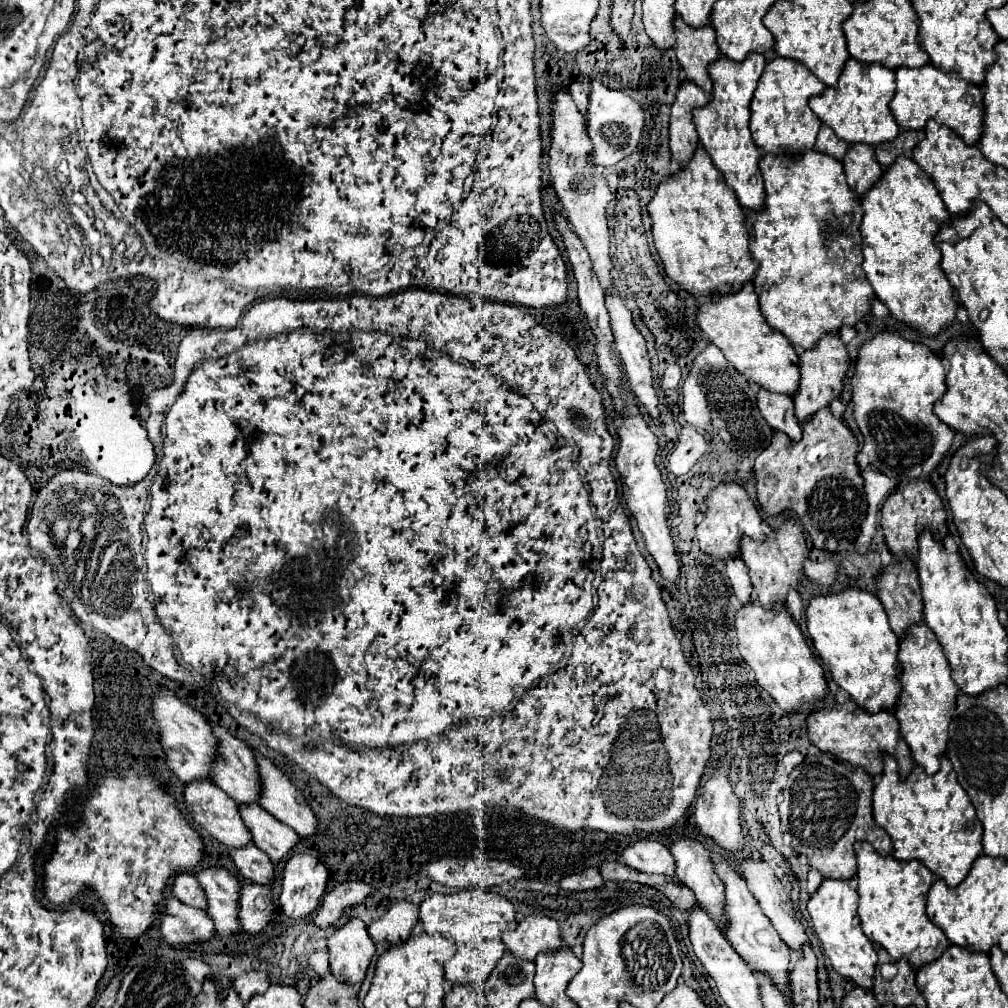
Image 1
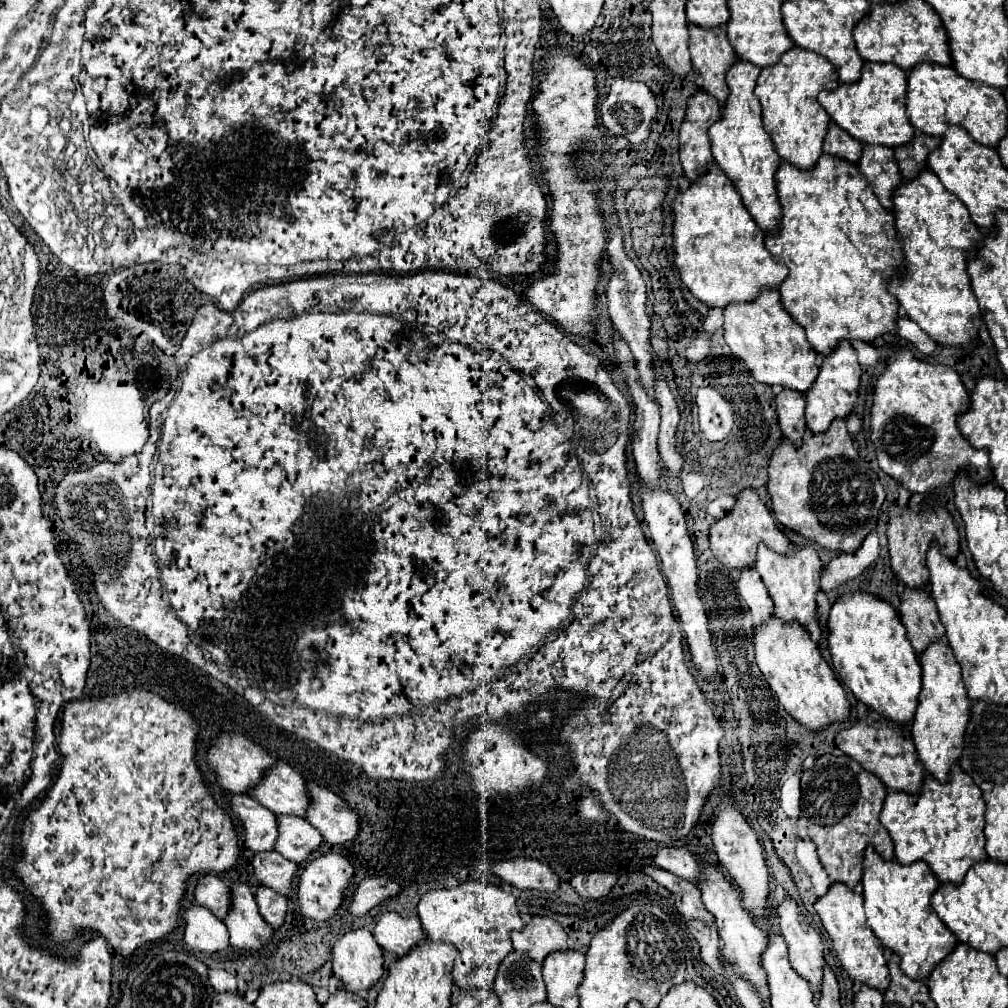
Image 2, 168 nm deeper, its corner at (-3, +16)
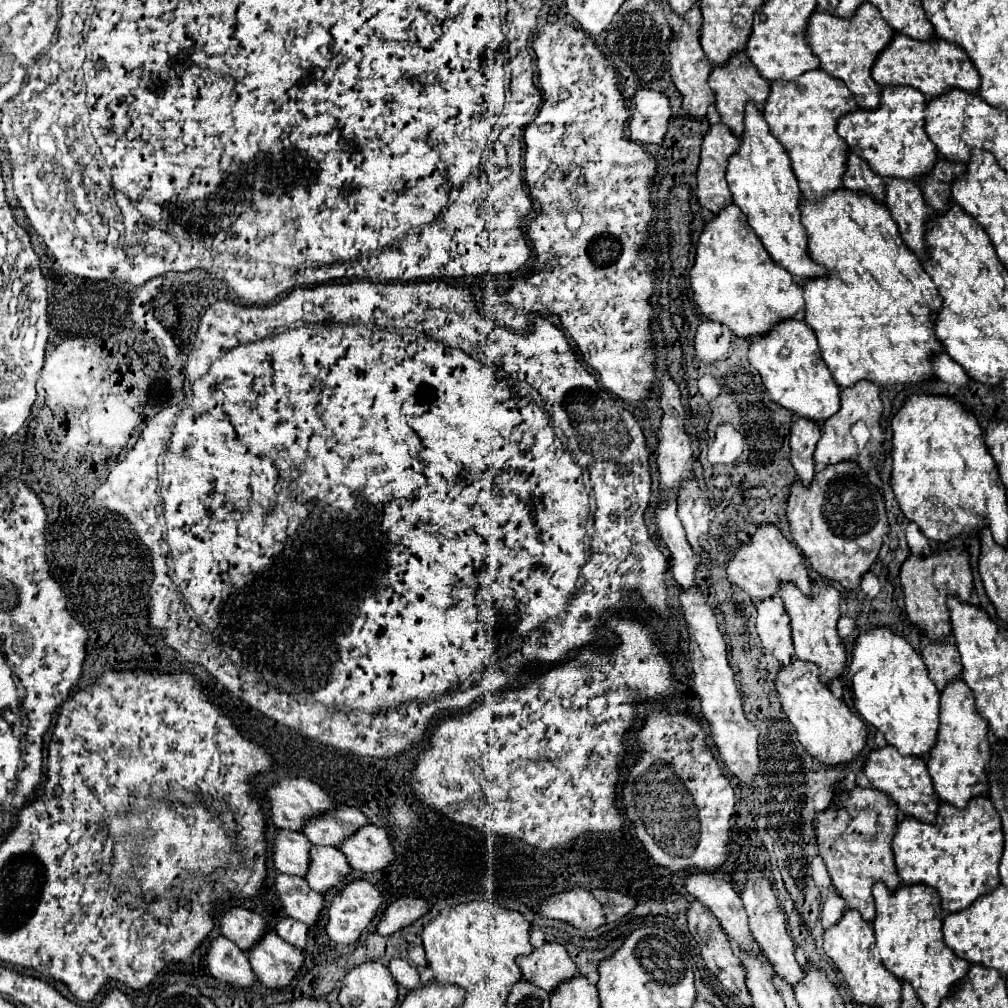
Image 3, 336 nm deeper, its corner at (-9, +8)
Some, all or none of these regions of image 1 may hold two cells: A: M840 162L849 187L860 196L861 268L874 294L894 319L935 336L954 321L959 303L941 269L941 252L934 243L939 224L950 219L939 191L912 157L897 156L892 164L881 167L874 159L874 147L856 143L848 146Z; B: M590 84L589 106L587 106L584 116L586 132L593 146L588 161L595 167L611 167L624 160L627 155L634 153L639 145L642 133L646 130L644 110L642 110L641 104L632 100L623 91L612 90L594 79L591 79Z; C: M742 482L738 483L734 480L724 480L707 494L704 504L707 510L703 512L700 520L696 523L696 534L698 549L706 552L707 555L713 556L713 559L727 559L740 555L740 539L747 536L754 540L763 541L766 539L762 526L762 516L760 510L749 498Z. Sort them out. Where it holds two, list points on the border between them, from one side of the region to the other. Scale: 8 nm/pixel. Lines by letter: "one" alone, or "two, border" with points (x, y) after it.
A: two, border (884, 167), (880, 176), (862, 196)
B: one
C: one

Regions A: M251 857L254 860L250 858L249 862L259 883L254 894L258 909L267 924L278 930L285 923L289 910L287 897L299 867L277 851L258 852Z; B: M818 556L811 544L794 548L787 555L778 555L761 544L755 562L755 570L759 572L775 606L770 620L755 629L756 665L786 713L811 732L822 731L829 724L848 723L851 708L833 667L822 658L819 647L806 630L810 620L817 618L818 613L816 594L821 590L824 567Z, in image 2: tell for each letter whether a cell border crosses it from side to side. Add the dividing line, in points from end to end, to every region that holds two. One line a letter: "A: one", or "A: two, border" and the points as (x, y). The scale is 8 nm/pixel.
A: two, border (259, 885), (265, 885), (286, 897)
B: two, border (774, 615), (786, 623), (799, 623), (805, 629)

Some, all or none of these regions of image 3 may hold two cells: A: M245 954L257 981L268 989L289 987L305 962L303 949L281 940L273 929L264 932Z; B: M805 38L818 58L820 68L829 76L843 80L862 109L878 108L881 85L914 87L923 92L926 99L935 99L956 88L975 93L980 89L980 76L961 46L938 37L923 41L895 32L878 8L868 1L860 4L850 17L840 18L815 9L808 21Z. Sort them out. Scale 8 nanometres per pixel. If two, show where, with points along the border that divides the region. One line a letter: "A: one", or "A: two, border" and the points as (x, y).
A: one
B: two, border (895, 32), (877, 54), (870, 68), (871, 77), (880, 85)

